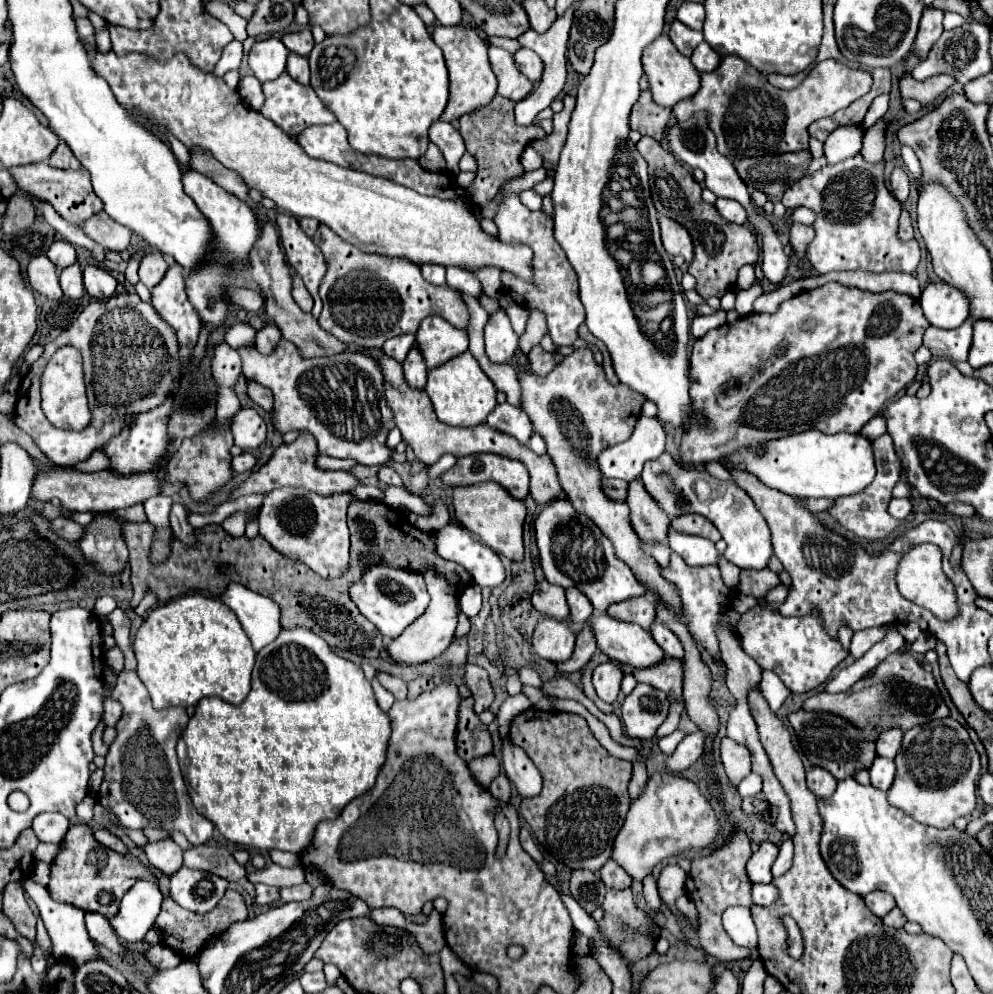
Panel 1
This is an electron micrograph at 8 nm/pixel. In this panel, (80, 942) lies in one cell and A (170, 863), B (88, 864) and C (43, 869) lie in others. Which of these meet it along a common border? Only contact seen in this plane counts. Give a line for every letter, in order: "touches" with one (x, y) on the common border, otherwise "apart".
A: apart
B: touches (63, 902)
C: touches (38, 883)

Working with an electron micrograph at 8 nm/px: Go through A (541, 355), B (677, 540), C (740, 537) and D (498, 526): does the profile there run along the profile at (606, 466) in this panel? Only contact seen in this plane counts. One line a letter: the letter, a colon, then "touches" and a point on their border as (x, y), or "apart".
A: apart
B: apart
C: touches (650, 459)
D: apart

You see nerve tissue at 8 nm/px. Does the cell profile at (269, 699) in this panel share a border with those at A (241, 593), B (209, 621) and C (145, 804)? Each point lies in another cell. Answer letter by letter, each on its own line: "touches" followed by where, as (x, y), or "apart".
A: touches (269, 642)
B: touches (222, 699)
C: touches (185, 782)

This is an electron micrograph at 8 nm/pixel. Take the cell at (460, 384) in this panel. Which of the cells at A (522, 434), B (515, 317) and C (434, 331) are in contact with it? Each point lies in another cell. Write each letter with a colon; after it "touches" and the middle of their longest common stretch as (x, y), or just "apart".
A: touches (489, 412)
B: apart
C: touches (447, 360)

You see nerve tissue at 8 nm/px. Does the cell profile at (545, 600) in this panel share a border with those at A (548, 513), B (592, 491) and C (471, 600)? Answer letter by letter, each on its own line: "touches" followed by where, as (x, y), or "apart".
A: touches (554, 584)
B: apart
C: apart

